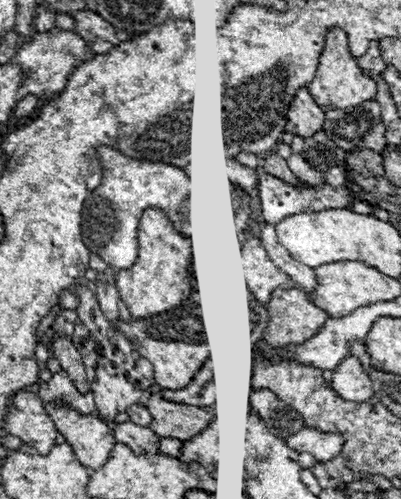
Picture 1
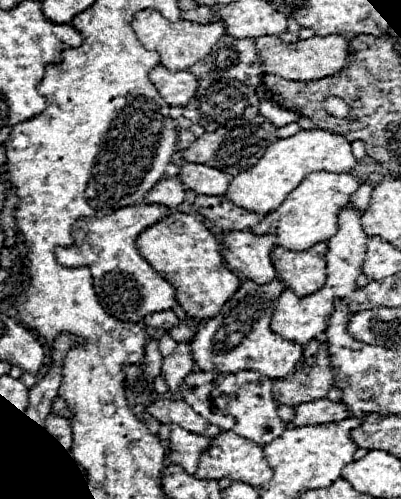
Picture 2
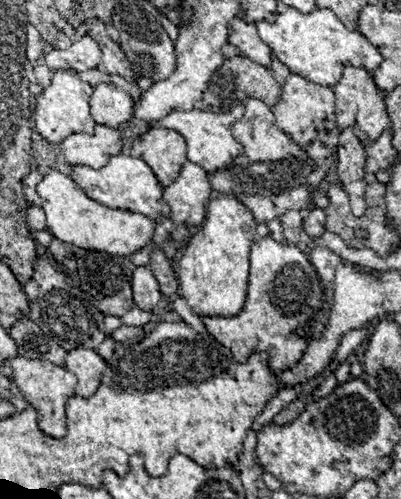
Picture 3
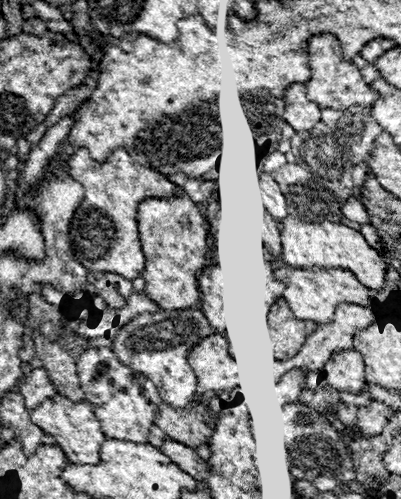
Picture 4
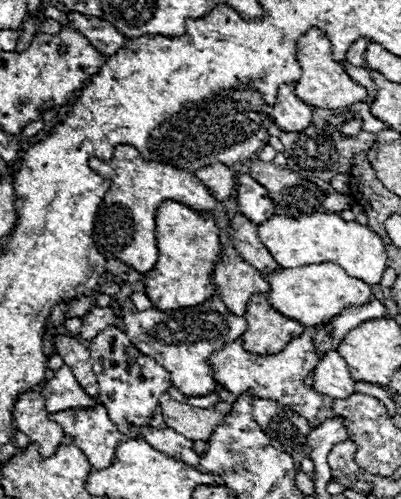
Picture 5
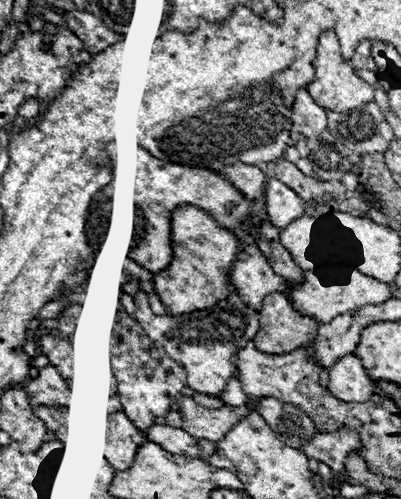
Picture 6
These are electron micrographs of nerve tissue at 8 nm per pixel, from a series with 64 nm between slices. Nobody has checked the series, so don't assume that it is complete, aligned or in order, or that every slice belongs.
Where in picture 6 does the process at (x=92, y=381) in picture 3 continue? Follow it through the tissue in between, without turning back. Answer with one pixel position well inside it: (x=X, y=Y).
(x=307, y=118)

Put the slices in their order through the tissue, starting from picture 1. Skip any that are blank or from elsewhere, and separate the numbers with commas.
1, 6, 5, 2, 4, 3

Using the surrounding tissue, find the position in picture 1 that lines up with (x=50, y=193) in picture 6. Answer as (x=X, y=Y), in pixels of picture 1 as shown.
(x=46, y=196)

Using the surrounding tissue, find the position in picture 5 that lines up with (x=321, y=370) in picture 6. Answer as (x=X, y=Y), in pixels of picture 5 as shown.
(x=308, y=368)

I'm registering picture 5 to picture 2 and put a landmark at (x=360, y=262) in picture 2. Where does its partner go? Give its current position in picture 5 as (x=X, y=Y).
(x=312, y=364)

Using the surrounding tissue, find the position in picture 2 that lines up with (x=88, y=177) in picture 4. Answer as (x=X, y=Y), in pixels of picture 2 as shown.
(x=78, y=261)

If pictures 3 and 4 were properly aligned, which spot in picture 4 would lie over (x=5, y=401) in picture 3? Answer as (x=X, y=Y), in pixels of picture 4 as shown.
(x=373, y=57)

